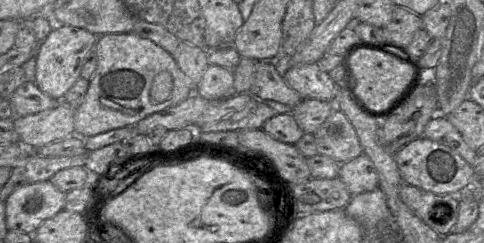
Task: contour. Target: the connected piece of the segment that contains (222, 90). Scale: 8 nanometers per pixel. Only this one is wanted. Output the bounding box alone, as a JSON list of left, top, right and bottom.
[195,64,234,100]

